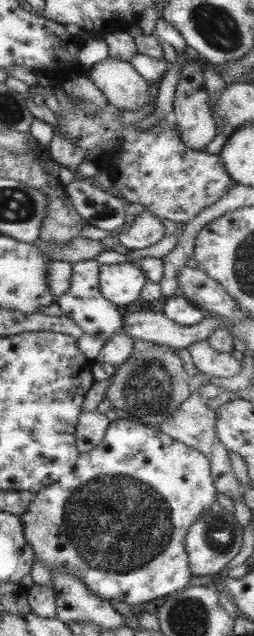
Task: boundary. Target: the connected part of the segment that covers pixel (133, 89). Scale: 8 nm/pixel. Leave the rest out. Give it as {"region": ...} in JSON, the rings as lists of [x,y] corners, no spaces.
{"region":[[[106,57],[87,70],[87,77],[120,112],[135,112],[149,101],[149,82],[127,61]]]}

